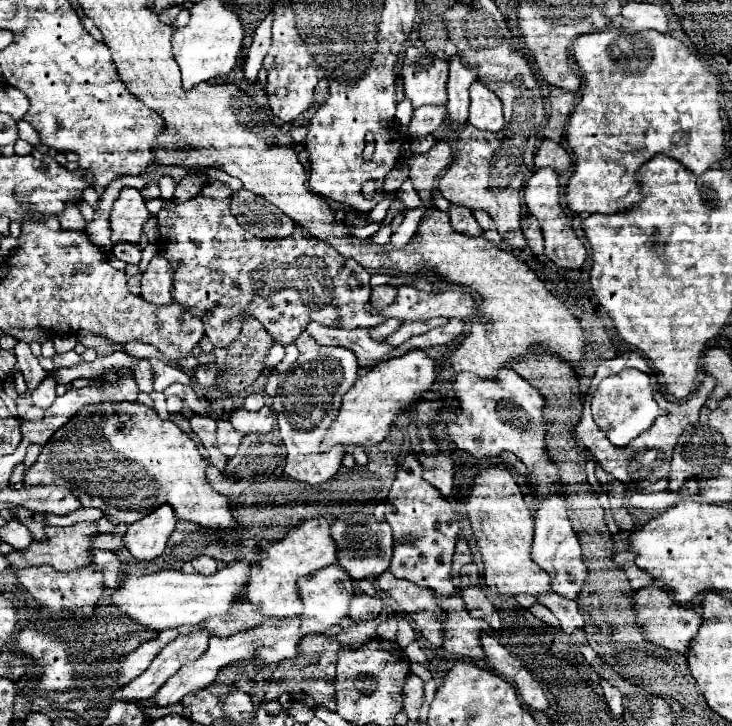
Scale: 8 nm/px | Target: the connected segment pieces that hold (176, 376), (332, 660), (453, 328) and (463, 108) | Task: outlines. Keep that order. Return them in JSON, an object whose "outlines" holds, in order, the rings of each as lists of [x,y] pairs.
{"outlines":[[[[148,359],[154,373],[156,373],[156,381],[154,381],[154,391],[163,392],[166,387],[172,385],[172,383],[182,383],[182,385],[194,385],[194,379],[182,371],[180,367],[174,367],[174,365],[166,365],[162,363],[162,359]]],[[[308,635],[300,643],[300,653],[294,659],[284,659],[284,663],[278,663],[272,679],[266,689],[268,699],[278,699],[284,691],[288,691],[296,701],[304,701],[308,707],[324,705],[328,709],[334,709],[336,697],[334,697],[334,685],[336,685],[336,653],[340,649],[340,643],[334,635]]],[[[450,319],[446,327],[432,329],[432,331],[428,331],[428,333],[418,335],[418,337],[412,337],[408,343],[394,348],[381,360],[386,361],[394,357],[400,357],[404,355],[408,349],[428,349],[428,347],[434,347],[434,345],[450,345],[450,343],[462,339],[464,331],[466,331],[466,321]]],[[[460,55],[450,59],[450,77],[448,77],[448,117],[454,123],[464,123],[468,119],[468,89],[476,81],[476,69],[466,67],[460,61]]]]}

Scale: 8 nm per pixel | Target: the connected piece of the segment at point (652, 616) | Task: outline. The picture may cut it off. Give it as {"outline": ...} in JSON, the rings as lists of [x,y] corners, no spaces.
{"outline":[[[656,585],[638,589],[634,595],[634,605],[636,605],[636,613],[638,613],[636,623],[646,629],[646,639],[650,643],[654,643],[658,647],[666,647],[670,651],[678,651],[678,653],[688,651],[688,643],[692,643],[692,639],[696,637],[696,631],[700,629],[700,619],[702,619],[694,609],[676,605],[672,593],[660,589]]]}

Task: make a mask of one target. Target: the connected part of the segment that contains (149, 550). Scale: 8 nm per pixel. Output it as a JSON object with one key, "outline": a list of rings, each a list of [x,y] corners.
{"outline":[[[166,503],[142,517],[136,523],[130,523],[124,535],[126,549],[138,561],[150,561],[164,553],[166,543],[176,525],[176,513]]]}

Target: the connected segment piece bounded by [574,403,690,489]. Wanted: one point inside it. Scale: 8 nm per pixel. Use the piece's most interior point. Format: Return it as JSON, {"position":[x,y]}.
{"position":[647,459]}

